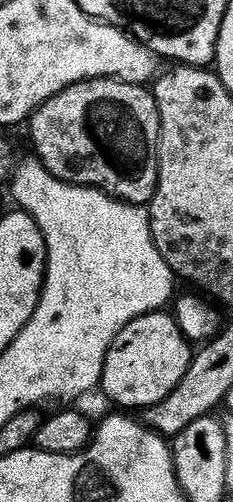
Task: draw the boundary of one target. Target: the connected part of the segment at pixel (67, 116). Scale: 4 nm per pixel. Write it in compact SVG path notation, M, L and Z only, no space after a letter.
M101 78L99 80L79 80L70 86L66 86L62 90L58 90L58 94L54 94L50 98L46 98L46 102L38 105L32 115L26 121L28 127L28 140L32 143L35 159L46 170L50 170L50 174L54 174L54 178L65 180L68 184L85 184L88 188L96 188L99 192L105 192L108 196L114 197L116 200L124 200L127 204L147 205L152 199L152 195L156 192L156 179L158 178L158 154L156 147L158 146L158 138L160 137L160 115L158 114L158 106L156 99L153 98L151 91L143 84L131 84L130 82L122 82L121 80L113 80L111 78Z

